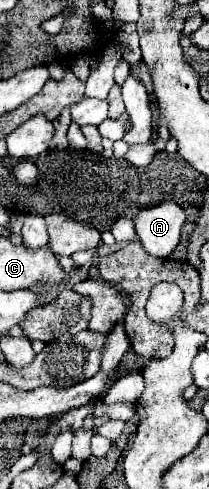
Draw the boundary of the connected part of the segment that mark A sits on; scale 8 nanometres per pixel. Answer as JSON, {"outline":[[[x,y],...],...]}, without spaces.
{"outline":[[[164,201],[160,205],[142,209],[134,217],[134,227],[144,249],[156,259],[166,259],[180,243],[184,211],[174,201]]]}

